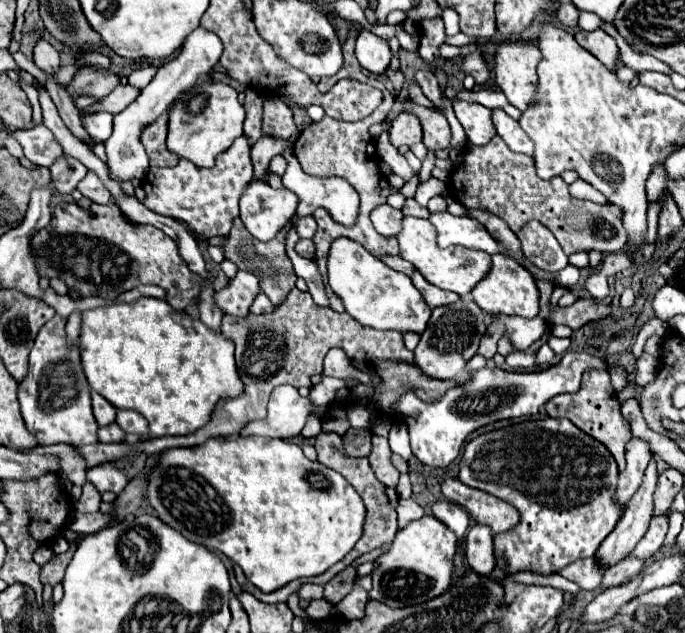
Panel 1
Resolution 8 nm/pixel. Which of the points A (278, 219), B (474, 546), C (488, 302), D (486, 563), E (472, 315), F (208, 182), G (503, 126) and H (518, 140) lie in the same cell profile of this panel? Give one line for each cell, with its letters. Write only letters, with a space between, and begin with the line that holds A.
A
B D
C
E
F
G H

